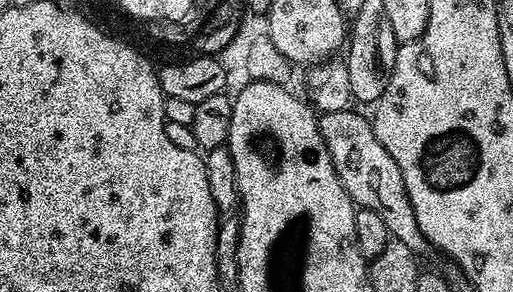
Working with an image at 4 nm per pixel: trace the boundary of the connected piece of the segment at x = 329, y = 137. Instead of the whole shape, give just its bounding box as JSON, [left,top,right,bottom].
[319,108,431,257]

